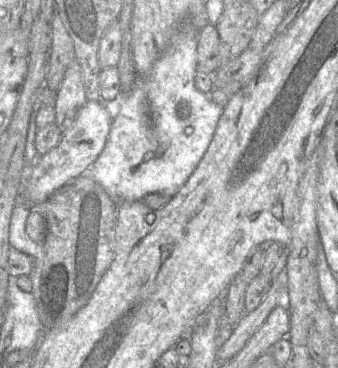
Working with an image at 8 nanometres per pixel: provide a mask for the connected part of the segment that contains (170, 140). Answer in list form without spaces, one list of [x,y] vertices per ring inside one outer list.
[[[186,18],[181,24],[177,33],[174,35],[168,48],[161,54],[161,56],[154,64],[152,70],[146,76],[137,76],[135,85],[128,93],[121,93],[120,91],[120,110],[116,117],[112,119],[106,144],[96,161],[84,172],[84,175],[89,176],[91,179],[99,183],[106,190],[106,192],[117,202],[143,200],[146,195],[151,193],[162,193],[171,197],[189,179],[212,141],[224,107],[221,107],[214,103],[211,100],[209,94],[201,92],[197,89],[195,85],[195,74],[197,71],[196,49],[199,31],[200,30],[198,30],[193,25],[192,21],[189,18]]]

